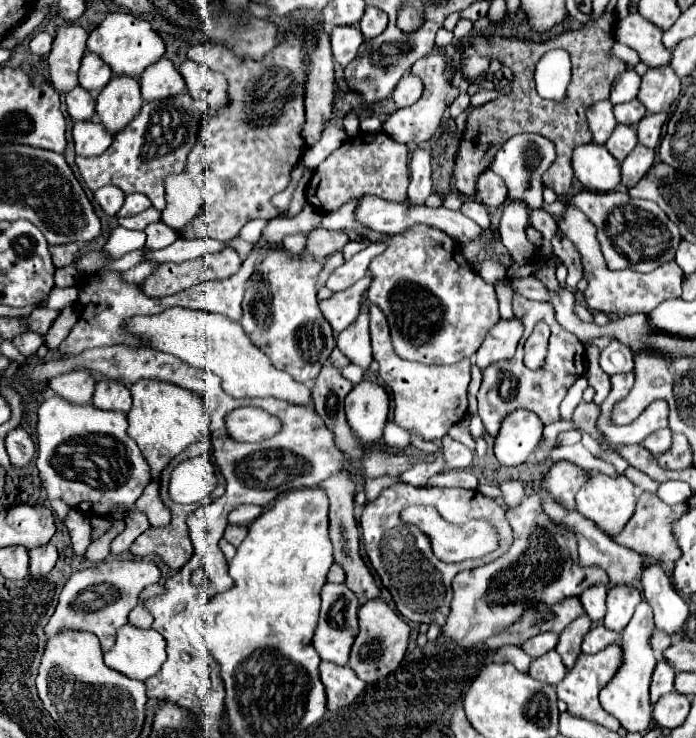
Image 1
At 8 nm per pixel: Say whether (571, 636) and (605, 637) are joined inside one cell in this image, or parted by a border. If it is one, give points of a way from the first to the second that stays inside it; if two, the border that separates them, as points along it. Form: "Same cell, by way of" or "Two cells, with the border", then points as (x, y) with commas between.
Two cells, with the border (582, 653), (581, 646), (583, 638), (589, 633), (589, 630), (593, 627), (593, 624)

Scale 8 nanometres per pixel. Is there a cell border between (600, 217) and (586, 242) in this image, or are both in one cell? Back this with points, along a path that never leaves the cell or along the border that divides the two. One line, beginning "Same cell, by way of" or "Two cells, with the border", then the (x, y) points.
Two cells, with the border (575, 207), (585, 214), (591, 221), (591, 224), (593, 224), (594, 229), (596, 229), (596, 237), (600, 242), (600, 249), (606, 262)

